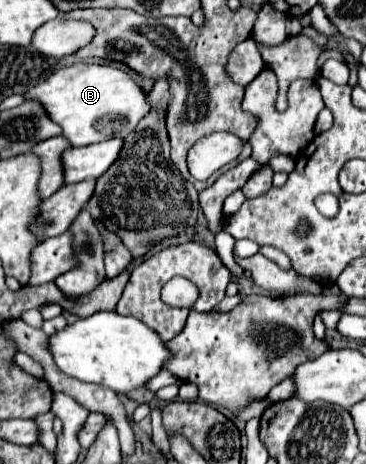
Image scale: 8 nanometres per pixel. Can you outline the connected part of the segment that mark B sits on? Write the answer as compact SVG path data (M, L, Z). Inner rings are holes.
M76 63L58 69L48 79L32 87L26 95L44 105L48 115L62 127L64 137L74 147L100 143L112 137L126 137L150 111L148 91L144 91L130 75L112 65Z

